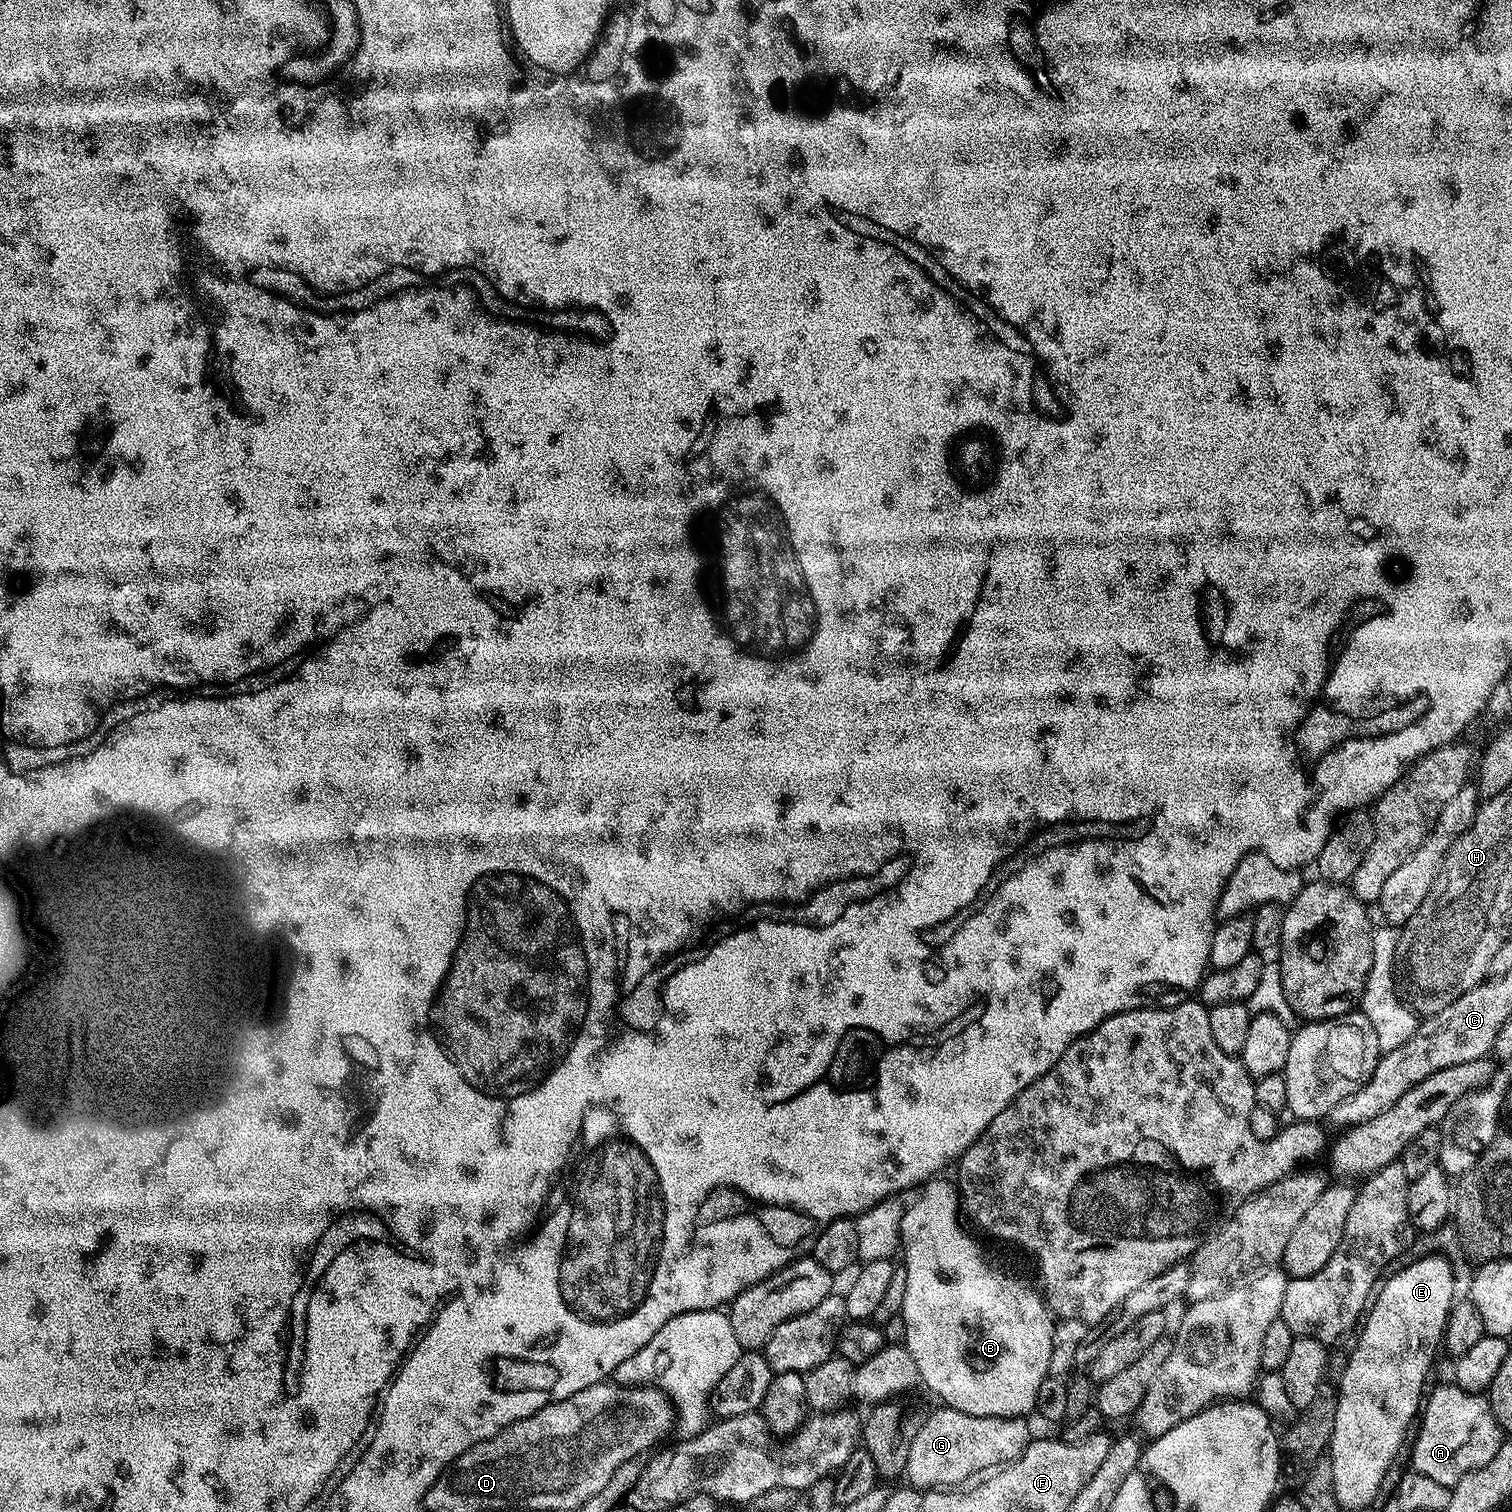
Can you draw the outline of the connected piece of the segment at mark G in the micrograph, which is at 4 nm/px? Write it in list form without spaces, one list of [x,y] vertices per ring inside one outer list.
[[[940,1406],[937,1412],[929,1411],[925,1415],[922,1430],[918,1430],[918,1434],[910,1446],[910,1458],[906,1473],[907,1483],[911,1487],[921,1490],[952,1490],[971,1481],[973,1479],[971,1476],[975,1472],[984,1474],[989,1470],[996,1470],[1001,1466],[1011,1464],[1023,1454],[1024,1449],[1030,1443],[1028,1422],[1027,1419],[1018,1416],[971,1416],[962,1414],[962,1410],[954,1410],[947,1406]]]

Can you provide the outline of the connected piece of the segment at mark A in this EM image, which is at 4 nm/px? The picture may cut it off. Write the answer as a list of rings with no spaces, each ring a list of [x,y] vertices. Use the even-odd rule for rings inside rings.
[[[1454,1382],[1440,1384],[1427,1393],[1418,1420],[1420,1433],[1412,1448],[1411,1467],[1439,1484],[1454,1486],[1466,1474],[1486,1466],[1502,1443],[1502,1429],[1487,1395],[1462,1390]]]

